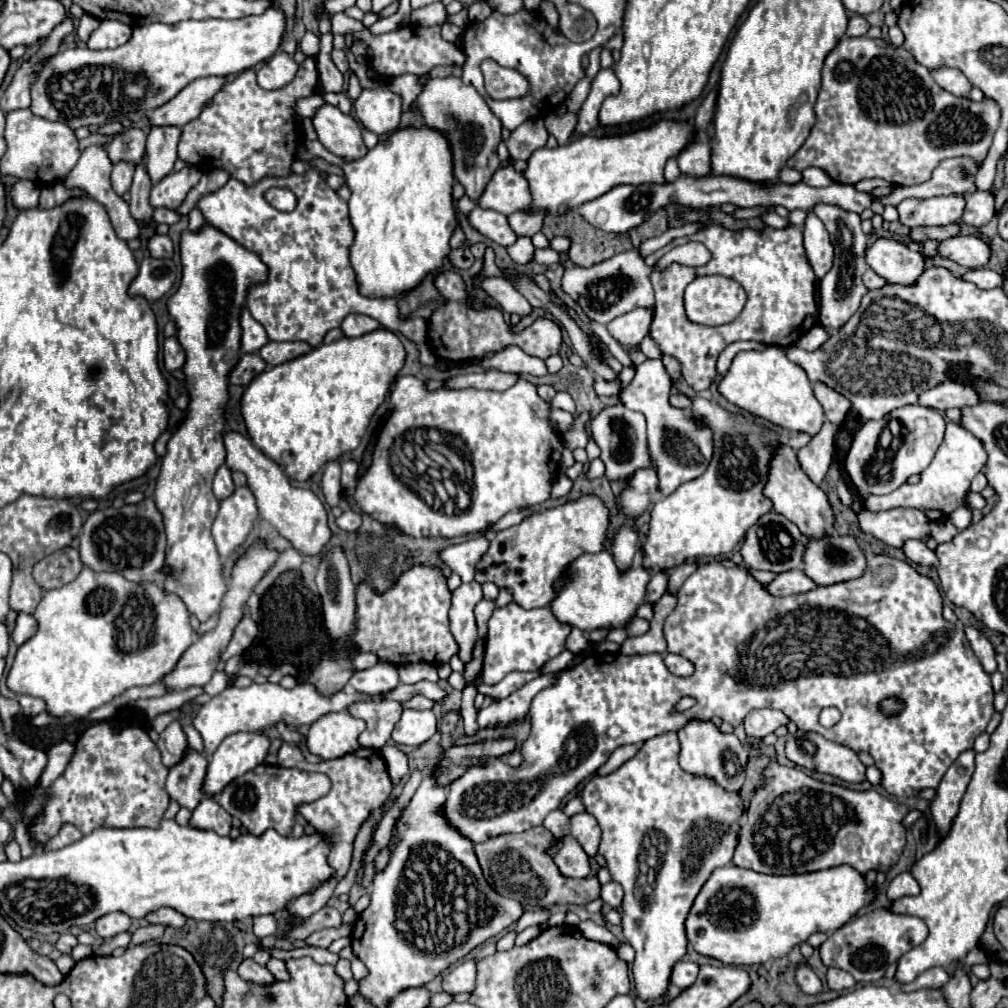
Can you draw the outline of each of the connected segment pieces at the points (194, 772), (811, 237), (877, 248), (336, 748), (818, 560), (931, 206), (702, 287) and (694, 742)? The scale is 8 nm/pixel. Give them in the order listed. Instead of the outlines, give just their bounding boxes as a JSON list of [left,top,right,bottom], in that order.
[[167,750,207,810],[803,212,835,280],[865,238,925,284],[307,712,365,760],[805,536,865,586],[899,194,965,228],[685,276,745,324],[677,718,749,790]]

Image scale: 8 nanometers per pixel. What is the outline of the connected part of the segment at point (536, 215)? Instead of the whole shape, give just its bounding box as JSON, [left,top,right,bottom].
[509,210,545,236]

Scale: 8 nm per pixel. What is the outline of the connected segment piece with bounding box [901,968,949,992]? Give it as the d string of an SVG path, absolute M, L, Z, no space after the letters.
M929 968L921 976L917 976L913 982L901 984L901 990L913 992L919 988L941 988L947 984L947 980L949 980L949 974L943 968Z

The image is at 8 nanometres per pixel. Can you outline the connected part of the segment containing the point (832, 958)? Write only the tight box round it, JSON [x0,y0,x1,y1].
[821,910,927,982]

